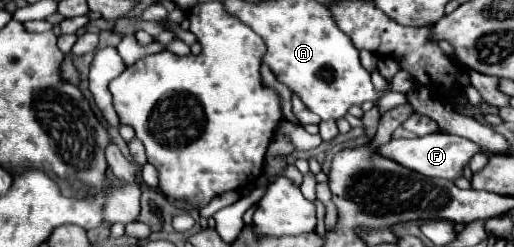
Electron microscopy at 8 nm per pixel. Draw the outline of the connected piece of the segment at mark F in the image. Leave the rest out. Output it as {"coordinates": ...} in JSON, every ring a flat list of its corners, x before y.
{"coordinates":[[432,133,432,135,424,135,424,137,414,137,414,139,392,139,380,151,384,157,388,157,412,171,422,173,424,177,442,177,448,181,460,179,464,175,464,167,472,161,472,157,476,153,484,153,488,157,494,155,470,139,450,135,450,133]]}

